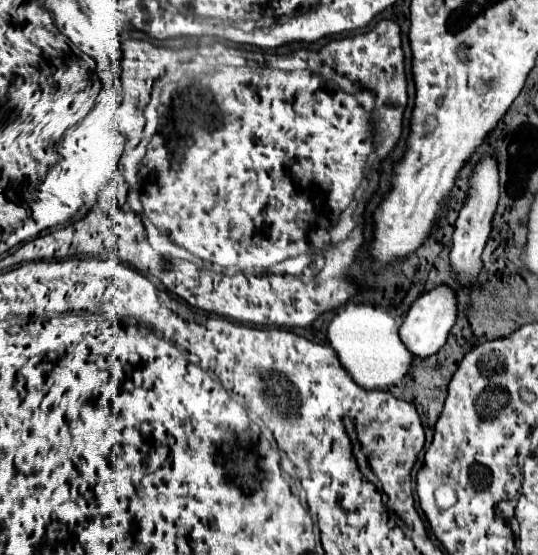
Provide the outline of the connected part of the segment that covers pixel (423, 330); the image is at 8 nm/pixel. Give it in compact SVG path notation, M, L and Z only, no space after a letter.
M438 285L432 291L420 295L410 305L410 309L406 313L406 319L400 327L400 339L406 345L406 349L410 349L410 353L414 353L414 357L426 359L426 357L434 355L446 343L446 337L448 337L454 323L456 323L456 295L454 295L454 289L450 289L446 285Z

